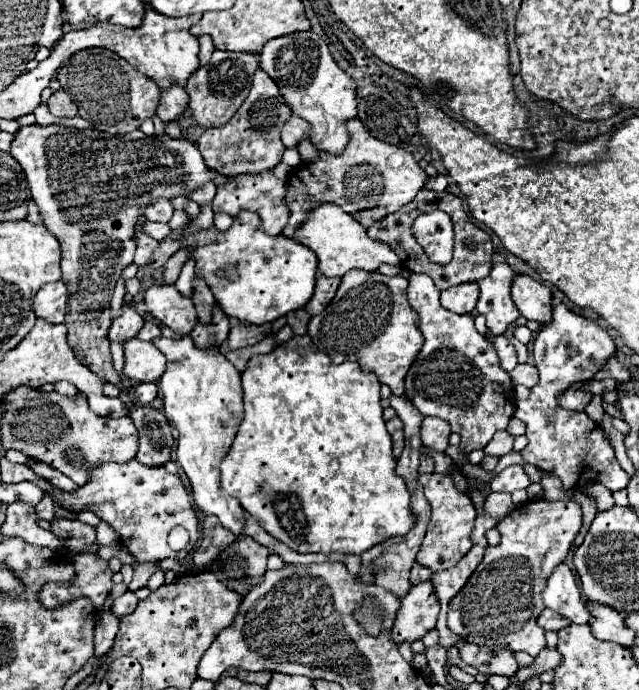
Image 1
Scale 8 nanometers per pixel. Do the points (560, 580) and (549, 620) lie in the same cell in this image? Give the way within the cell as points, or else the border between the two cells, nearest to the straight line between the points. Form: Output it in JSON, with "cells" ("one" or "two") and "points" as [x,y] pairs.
{"cells":"two","points":[[546,608],[556,611],[558,614],[563,615],[563,617],[570,619],[572,622]]}

